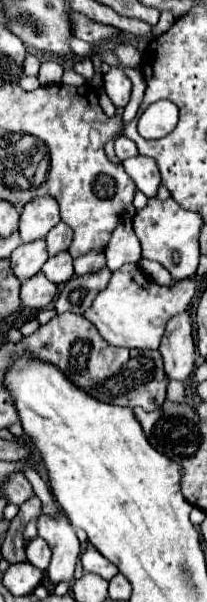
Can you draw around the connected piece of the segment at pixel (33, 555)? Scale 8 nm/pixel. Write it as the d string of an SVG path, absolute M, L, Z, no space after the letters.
M42 538L30 540L30 546L26 546L26 558L30 564L34 564L36 568L42 570L42 566L46 566L46 560L50 564L50 546L46 546L46 542L42 542Z

